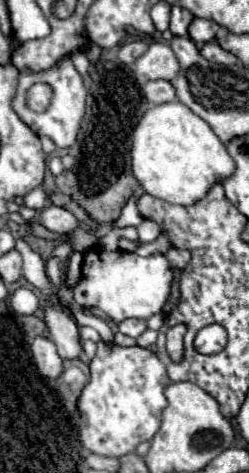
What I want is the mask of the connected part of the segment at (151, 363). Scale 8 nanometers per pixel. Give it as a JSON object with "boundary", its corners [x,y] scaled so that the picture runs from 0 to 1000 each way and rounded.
{"boundary":[[[394,723],[394,744],[361,765],[361,808],[313,846],[321,934],[402,964],[506,964],[554,939],[610,930],[643,901],[643,871],[667,858],[659,816],[683,812],[667,778],[635,753],[562,732],[482,736]]]}

